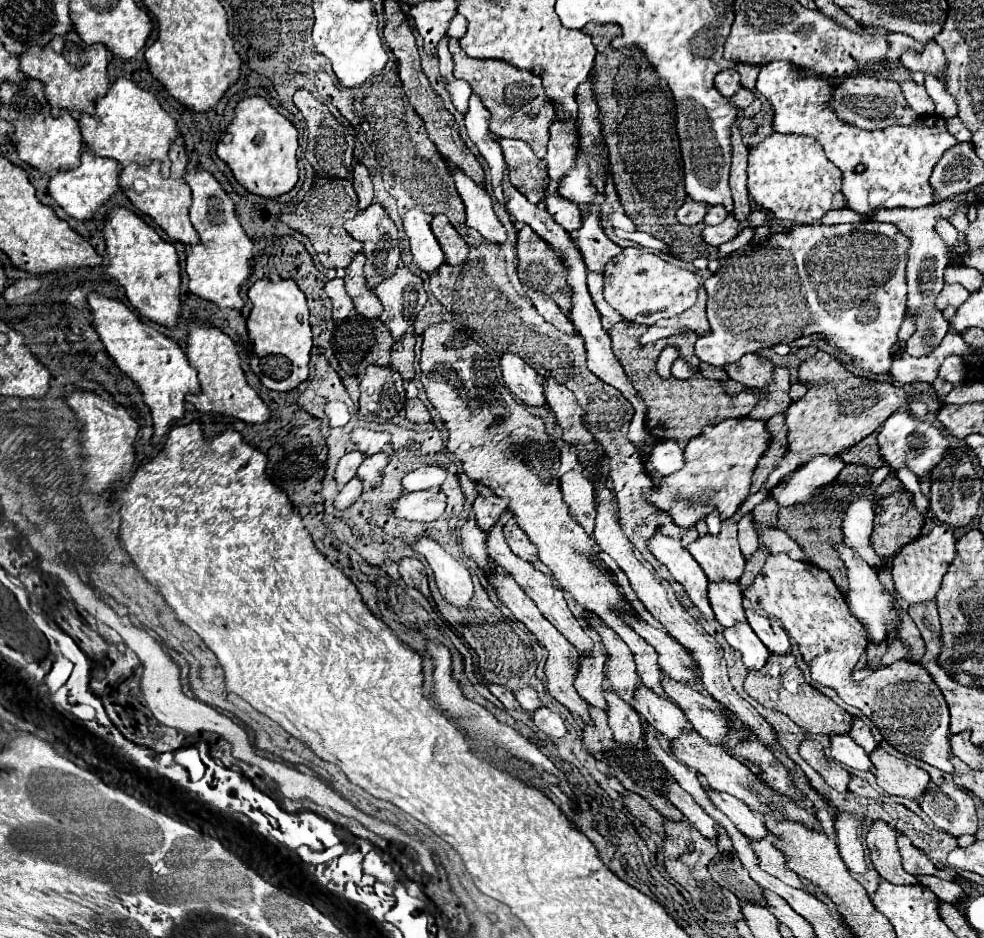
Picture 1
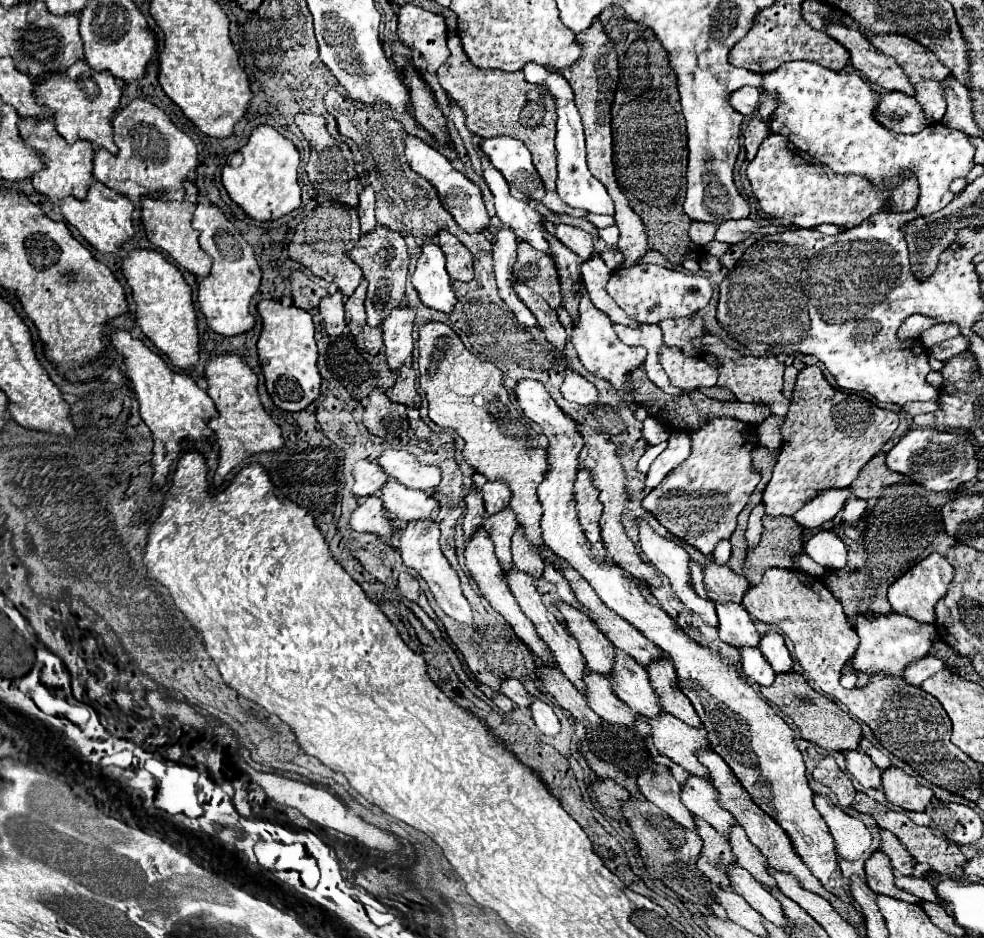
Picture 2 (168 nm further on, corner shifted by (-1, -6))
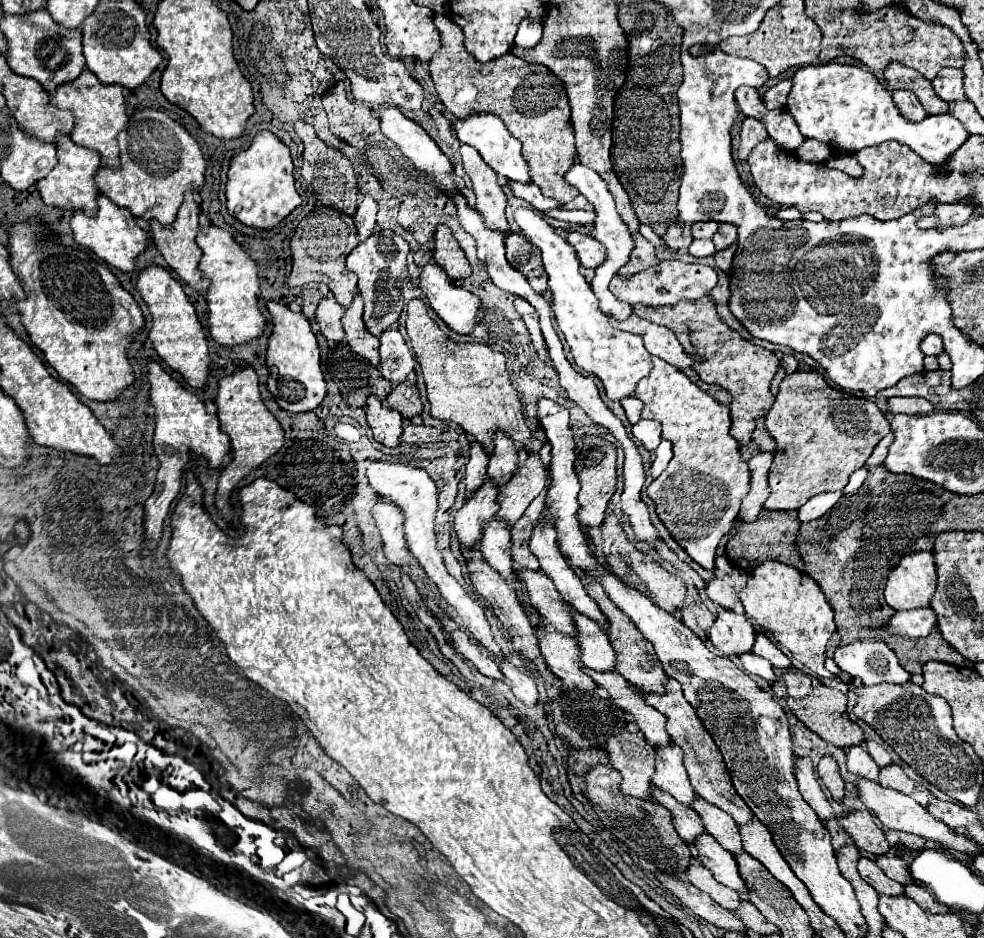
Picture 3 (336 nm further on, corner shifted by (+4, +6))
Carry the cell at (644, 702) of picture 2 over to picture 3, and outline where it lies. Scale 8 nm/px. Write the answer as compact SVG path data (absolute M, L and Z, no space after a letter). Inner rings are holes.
M572 612L578 626L578 646L582 650L582 662L596 672L614 672L618 654L612 648L606 632L582 614Z

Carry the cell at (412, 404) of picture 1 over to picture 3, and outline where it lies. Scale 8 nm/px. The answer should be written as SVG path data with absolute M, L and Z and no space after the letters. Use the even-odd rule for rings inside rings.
M404 420L402 442L406 444L434 444L434 442L448 442L448 440L458 440L458 436L452 430L414 424L412 420Z

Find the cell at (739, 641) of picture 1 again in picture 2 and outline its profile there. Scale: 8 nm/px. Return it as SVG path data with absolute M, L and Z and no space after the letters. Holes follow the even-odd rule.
M741 648L741 670L757 686L769 686L775 680L775 672L757 648Z

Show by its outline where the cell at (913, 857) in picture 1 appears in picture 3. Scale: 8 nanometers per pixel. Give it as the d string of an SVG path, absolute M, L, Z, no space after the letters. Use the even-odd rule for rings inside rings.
M868 810L848 812L846 818L840 818L842 828L854 838L856 846L874 856L884 856L890 852L890 844L886 842L884 830L874 824L874 816Z

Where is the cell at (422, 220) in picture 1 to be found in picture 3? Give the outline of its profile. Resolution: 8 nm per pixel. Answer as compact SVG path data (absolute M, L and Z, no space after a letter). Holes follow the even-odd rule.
M430 262L422 268L418 288L422 296L428 300L432 310L458 334L470 334L476 312L480 308L480 300L458 288L436 262Z

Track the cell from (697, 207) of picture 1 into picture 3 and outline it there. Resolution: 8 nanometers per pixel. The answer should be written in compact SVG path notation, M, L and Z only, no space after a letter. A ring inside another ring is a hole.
M714 220L692 224L692 236L694 238L712 238L716 230L718 230L718 222L714 222Z

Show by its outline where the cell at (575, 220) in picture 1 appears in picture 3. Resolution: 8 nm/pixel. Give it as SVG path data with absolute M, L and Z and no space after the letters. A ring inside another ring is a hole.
M566 230L566 240L576 250L580 264L584 268L596 268L600 260L604 260L604 246L590 234L578 230Z

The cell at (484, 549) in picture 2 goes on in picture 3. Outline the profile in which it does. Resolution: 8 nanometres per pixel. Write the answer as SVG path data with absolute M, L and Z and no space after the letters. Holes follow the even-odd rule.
M486 482L476 496L470 496L466 504L456 512L454 528L456 536L462 548L472 550L474 544L480 540L484 526L496 516L498 504L496 504L498 488L492 482Z

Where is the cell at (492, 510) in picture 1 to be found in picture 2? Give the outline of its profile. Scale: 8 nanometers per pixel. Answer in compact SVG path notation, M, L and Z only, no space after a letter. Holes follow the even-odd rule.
M489 480L481 488L481 494L483 494L483 500L485 500L487 514L495 514L495 512L509 506L511 492L509 492L509 486L505 486L501 480Z

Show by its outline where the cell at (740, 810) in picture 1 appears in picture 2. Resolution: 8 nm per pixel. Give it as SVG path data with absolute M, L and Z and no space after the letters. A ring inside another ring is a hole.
M691 774L681 786L681 802L693 816L703 818L721 834L727 834L729 828L735 826L733 816L717 804L717 792L705 778Z

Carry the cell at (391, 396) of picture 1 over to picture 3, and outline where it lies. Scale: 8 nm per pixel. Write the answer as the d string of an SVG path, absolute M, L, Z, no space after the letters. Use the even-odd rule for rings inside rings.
M368 396L366 400L366 420L372 428L374 440L382 442L384 446L398 446L402 436L402 416L400 412L394 412L388 408L384 400L378 400L376 396Z

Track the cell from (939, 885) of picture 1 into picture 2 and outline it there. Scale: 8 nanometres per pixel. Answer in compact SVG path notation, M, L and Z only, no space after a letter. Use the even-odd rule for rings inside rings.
M895 876L895 884L897 884L897 888L915 894L919 900L929 900L929 902L937 902L937 900L939 900L939 896L935 894L933 886L931 886L925 878L915 878L915 876Z

